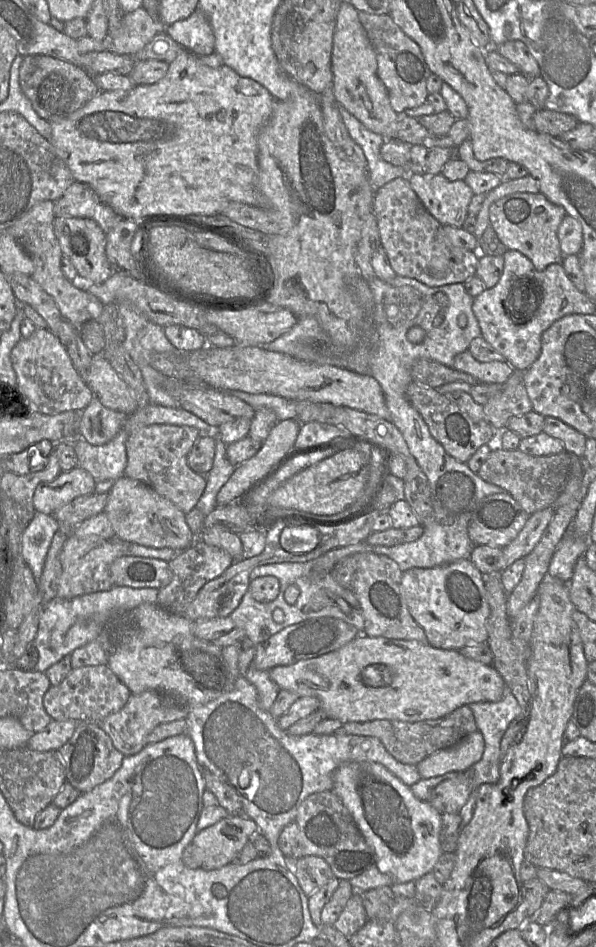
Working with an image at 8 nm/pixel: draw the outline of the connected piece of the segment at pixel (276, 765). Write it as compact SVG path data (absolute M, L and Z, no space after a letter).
M239 676L232 691L205 705L190 707L185 720L186 734L194 744L200 767L235 788L242 803L242 815L253 820L263 836L271 832L271 822L289 811L292 811L289 817L294 817L292 822L295 822L299 806L309 795L332 792L333 774L344 763L379 763L409 787L421 779L416 765L397 761L375 737L317 735L313 732L302 736L290 735L278 726L277 719L269 711L260 707L256 687L244 676Z

